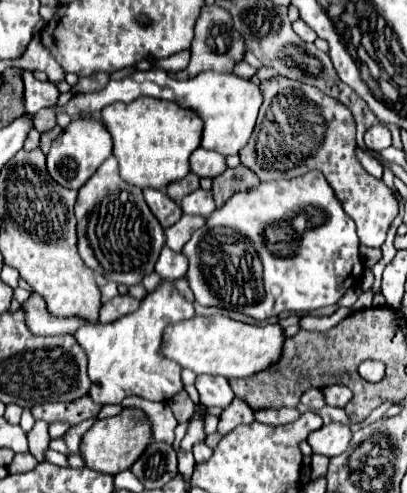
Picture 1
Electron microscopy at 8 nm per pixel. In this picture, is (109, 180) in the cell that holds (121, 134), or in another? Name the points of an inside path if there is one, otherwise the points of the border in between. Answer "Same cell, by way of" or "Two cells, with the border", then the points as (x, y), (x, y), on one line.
Two cells, with the border (113, 155), (116, 157), (116, 160), (118, 161), (119, 175), (122, 177), (122, 180), (125, 180), (128, 184), (133, 184), (134, 186), (143, 189)

